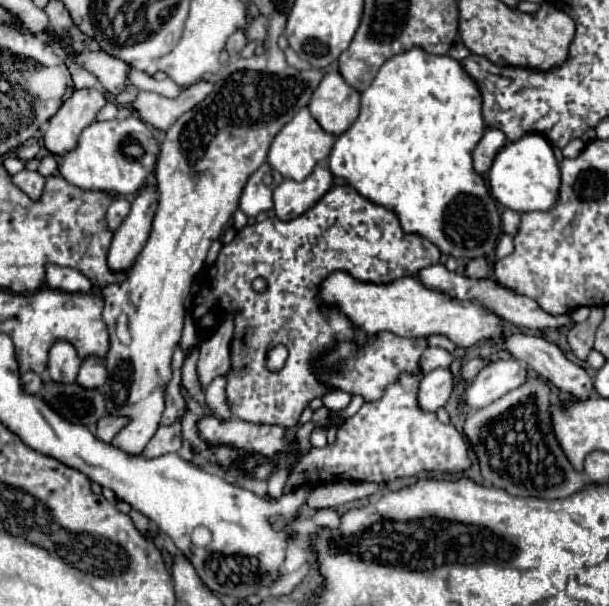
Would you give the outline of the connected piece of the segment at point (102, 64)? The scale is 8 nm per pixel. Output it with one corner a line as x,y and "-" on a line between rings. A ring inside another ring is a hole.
83,51
79,55
73,57
73,61
81,63
85,69
89,69
99,83
113,95
117,95
119,91
125,89
125,79
127,79
127,63
123,63
121,59
115,59
103,51

